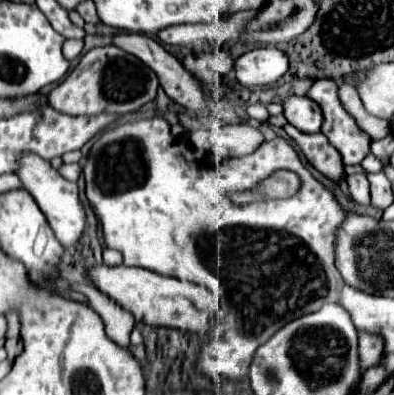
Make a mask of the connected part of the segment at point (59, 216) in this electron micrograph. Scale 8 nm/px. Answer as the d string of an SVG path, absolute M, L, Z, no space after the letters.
M30 156L30 160L26 160L26 168L22 168L22 172L16 174L24 182L24 188L36 200L44 216L48 218L48 224L52 226L54 236L60 240L60 244L64 248L74 246L86 228L86 212L78 196L78 186L74 182L64 180L50 164L46 164L46 160L34 160L34 156Z

